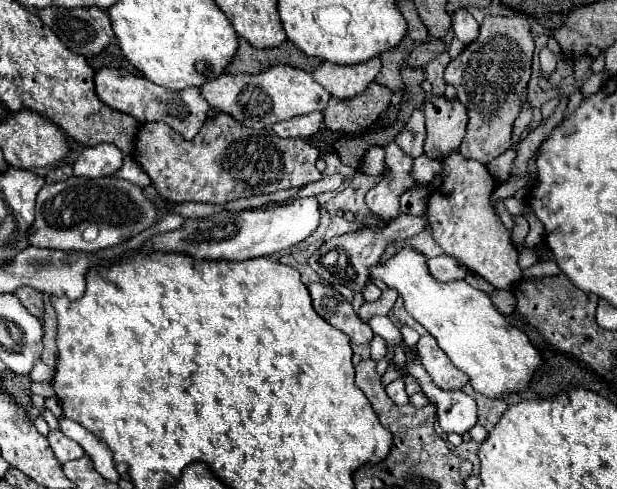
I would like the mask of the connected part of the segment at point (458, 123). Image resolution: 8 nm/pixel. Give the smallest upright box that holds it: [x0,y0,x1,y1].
[425,96,467,160]

